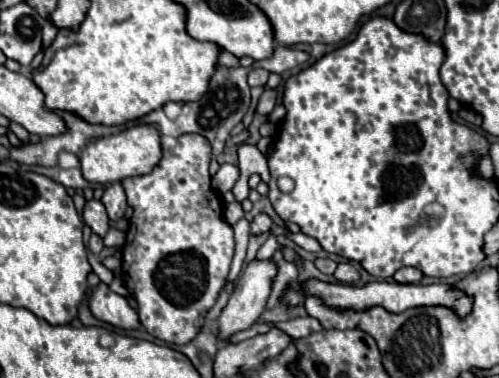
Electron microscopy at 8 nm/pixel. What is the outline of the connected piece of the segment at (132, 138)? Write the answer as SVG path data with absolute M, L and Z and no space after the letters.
M136 125L130 127L122 133L110 135L110 137L102 137L94 143L88 143L82 151L80 151L80 169L82 175L88 183L114 183L114 181L122 181L126 177L134 177L134 175L144 175L150 173L152 167L160 161L162 157L162 147L160 147L160 133L154 127L148 125Z

